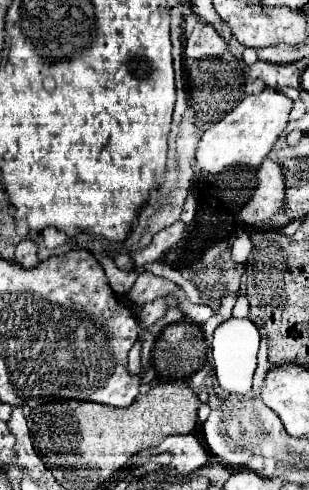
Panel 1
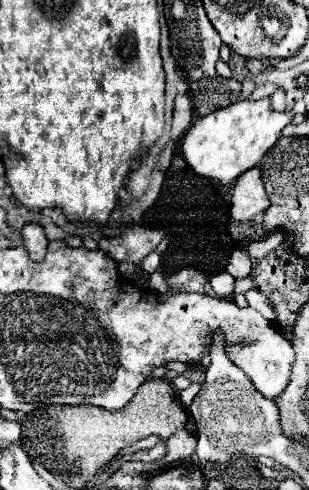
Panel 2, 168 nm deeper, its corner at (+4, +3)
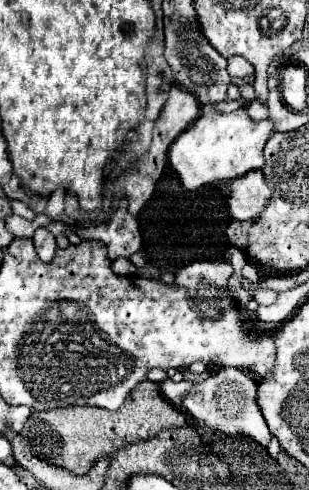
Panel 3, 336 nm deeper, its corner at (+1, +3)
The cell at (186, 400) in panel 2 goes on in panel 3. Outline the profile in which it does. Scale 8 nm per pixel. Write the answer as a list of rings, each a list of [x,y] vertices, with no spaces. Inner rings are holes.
[[[166,377],[164,381],[160,381],[160,391],[162,395],[172,401],[174,405],[180,405],[182,403],[182,395],[192,387],[190,381],[180,381],[180,383],[174,383],[170,377]]]

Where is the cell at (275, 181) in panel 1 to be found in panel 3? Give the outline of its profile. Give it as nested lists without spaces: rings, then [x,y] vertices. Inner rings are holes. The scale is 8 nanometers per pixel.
[[[260,169],[250,171],[230,185],[230,215],[238,221],[254,221],[266,209],[272,191]]]

